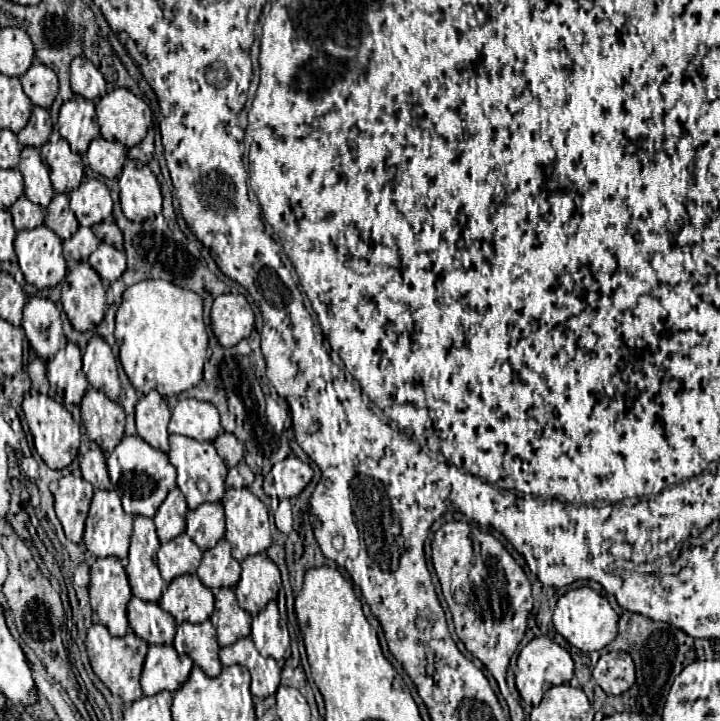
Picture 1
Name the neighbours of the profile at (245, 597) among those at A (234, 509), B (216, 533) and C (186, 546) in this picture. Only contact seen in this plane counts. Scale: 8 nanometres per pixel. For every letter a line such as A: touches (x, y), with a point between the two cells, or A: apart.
A: touches (253, 554)
B: apart
C: apart

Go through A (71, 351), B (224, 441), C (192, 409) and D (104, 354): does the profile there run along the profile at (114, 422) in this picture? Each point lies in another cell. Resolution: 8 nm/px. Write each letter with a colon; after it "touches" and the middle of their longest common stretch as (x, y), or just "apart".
A: touches (83, 395)
B: apart
C: apart
D: touches (104, 394)

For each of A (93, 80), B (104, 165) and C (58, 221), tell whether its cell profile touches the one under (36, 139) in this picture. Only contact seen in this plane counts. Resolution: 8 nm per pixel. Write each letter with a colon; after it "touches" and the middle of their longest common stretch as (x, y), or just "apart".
A: apart
B: apart
C: apart

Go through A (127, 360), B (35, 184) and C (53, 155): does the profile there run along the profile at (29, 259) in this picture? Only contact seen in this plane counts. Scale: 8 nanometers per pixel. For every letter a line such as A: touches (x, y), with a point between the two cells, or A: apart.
A: apart
B: apart
C: apart

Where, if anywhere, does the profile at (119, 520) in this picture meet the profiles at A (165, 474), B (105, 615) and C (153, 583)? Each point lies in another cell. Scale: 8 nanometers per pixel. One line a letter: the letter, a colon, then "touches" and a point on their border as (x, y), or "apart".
A: touches (121, 503)
B: touches (110, 556)
C: touches (130, 538)

